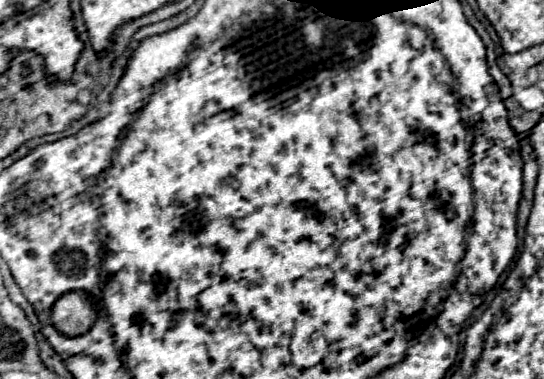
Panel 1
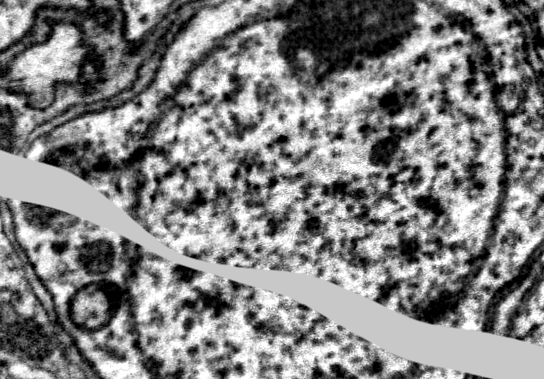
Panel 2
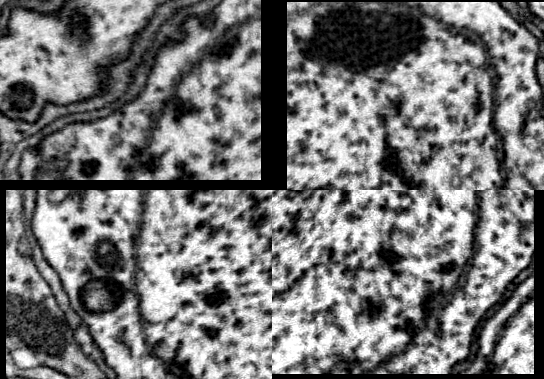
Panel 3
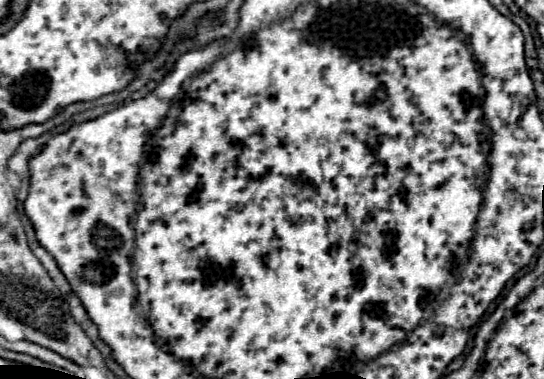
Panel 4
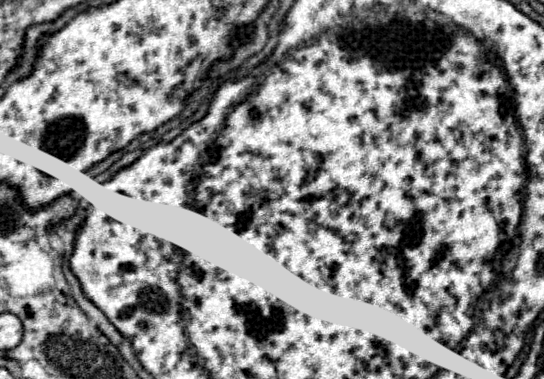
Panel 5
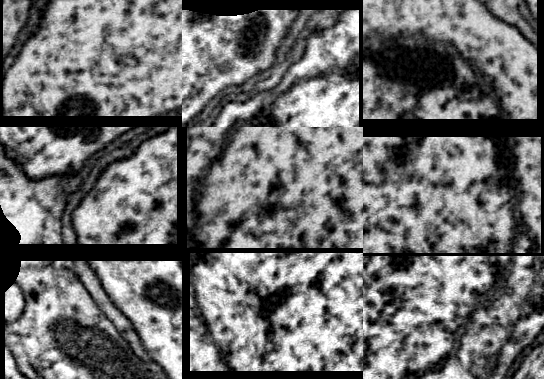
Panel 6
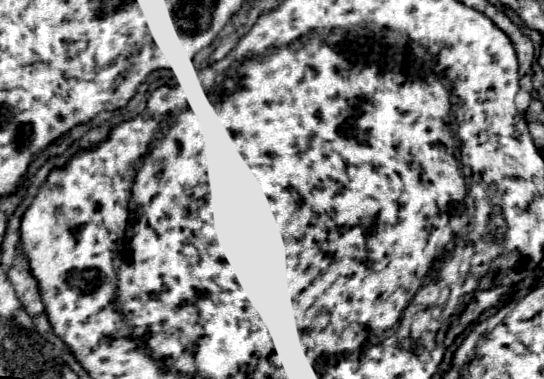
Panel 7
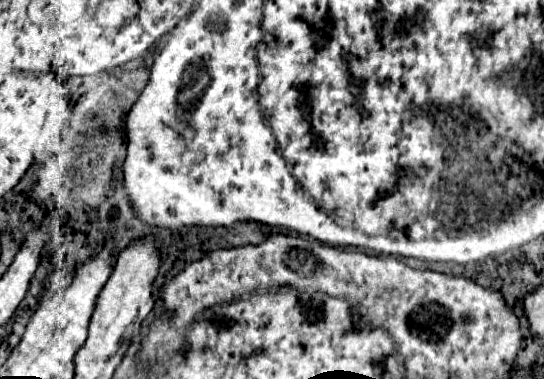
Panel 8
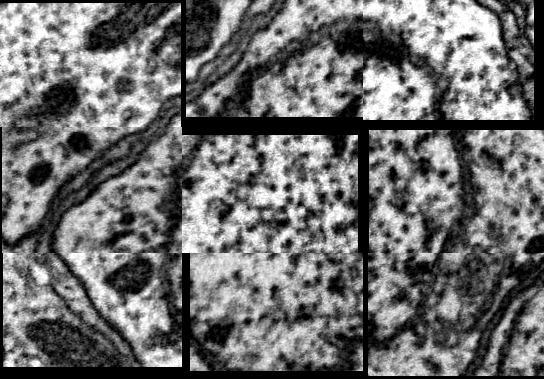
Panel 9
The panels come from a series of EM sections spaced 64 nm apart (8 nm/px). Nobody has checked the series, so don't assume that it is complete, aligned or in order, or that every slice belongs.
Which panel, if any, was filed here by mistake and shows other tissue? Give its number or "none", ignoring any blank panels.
8

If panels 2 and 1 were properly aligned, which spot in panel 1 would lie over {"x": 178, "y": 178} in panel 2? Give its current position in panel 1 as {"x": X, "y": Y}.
{"x": 147, "y": 204}

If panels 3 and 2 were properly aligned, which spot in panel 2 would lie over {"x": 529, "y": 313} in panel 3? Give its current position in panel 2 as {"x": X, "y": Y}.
{"x": 543, "y": 294}

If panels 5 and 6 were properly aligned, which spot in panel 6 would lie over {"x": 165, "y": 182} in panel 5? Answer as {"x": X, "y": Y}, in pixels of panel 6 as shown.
{"x": 160, "y": 167}

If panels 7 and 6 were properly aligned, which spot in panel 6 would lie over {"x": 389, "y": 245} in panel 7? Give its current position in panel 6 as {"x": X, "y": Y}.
{"x": 420, "y": 276}

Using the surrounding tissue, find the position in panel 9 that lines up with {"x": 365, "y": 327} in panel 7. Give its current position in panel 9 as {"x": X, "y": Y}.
{"x": 396, "y": 322}

